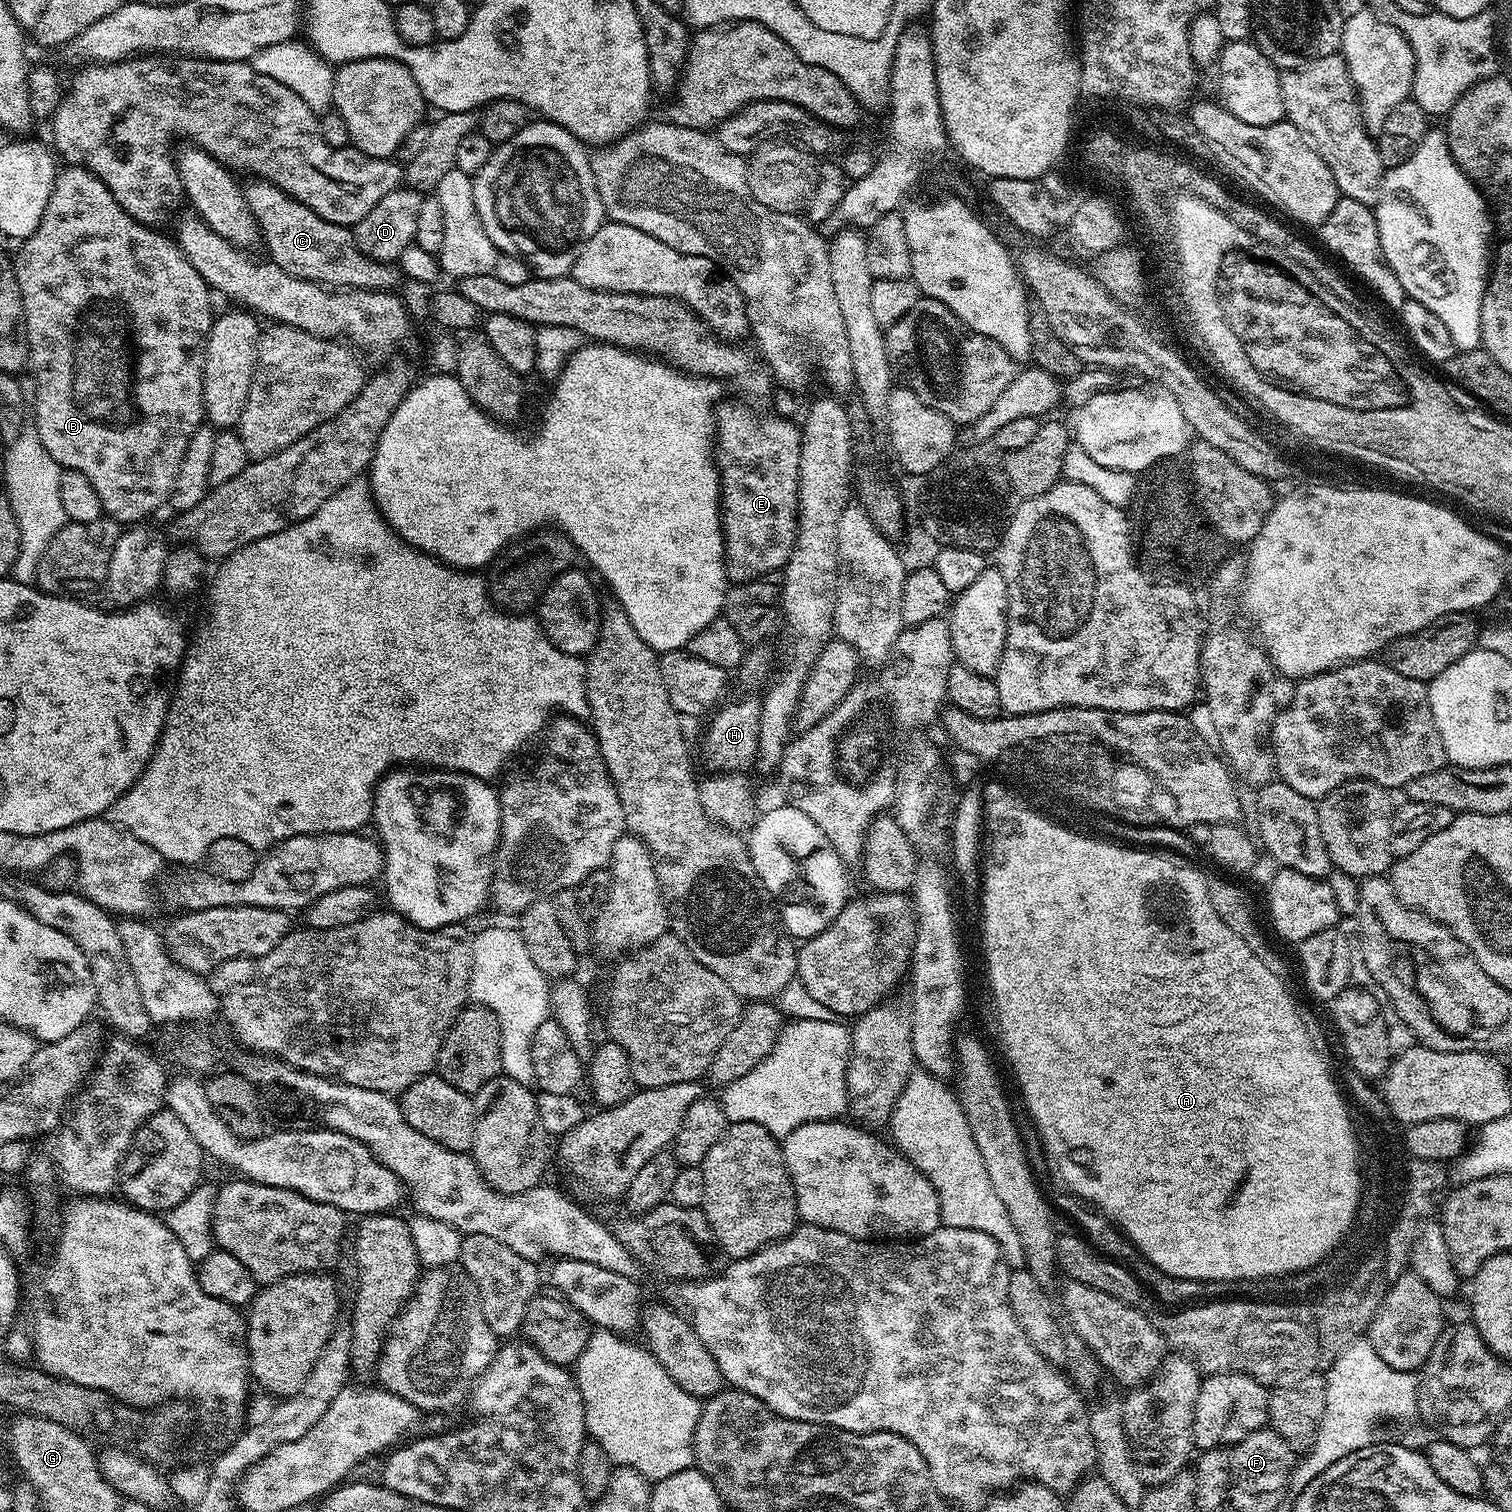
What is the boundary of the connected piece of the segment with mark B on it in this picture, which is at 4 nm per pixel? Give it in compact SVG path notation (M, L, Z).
M64 166L57 171L54 190L50 194L50 202L46 202L42 222L38 222L38 230L25 238L19 245L20 253L14 256L18 290L22 294L28 359L31 371L36 371L34 423L38 438L42 438L42 446L50 450L50 458L57 460L61 469L69 468L78 470L78 474L86 474L86 479L93 484L98 499L102 501L104 516L124 526L147 521L151 512L158 511L163 504L171 501L174 478L178 475L178 466L182 466L182 454L186 454L186 442L190 442L194 430L198 430L206 420L202 394L204 341L208 339L214 319L213 293L202 274L198 274L198 270L194 270L192 263L184 257L175 239L156 231L160 230L130 218L130 214L114 202L114 194L106 190L93 172L79 166Z

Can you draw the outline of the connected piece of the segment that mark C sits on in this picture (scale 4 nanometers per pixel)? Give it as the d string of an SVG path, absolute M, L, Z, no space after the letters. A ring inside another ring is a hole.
M256 178L251 181L252 185L245 187L244 197L250 206L250 214L256 219L256 225L260 228L263 247L268 247L271 263L276 264L286 274L294 278L309 280L315 284L323 284L332 290L347 290L350 288L365 288L367 292L386 292L395 289L398 272L391 263L375 260L362 252L356 244L356 237L351 227L326 222L310 210L302 202L298 202L293 196L287 196L281 188L270 182Z

